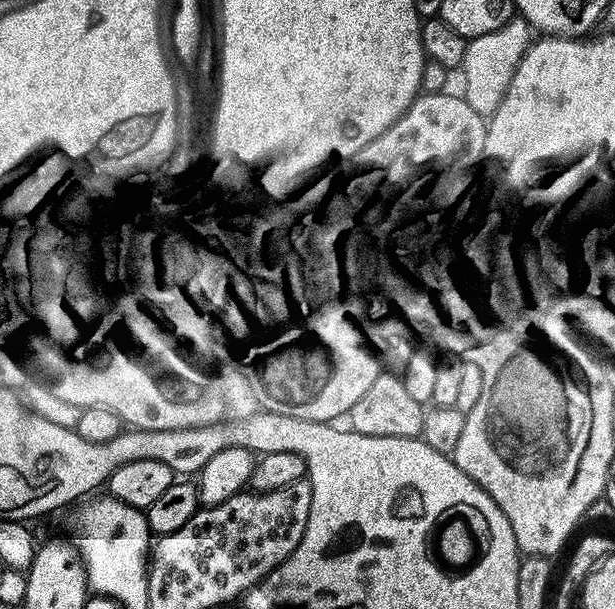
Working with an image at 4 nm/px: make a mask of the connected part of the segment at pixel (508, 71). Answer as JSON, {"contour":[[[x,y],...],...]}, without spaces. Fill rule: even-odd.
{"contour":[[[515,16],[501,28],[487,32],[483,36],[475,36],[465,43],[465,55],[461,61],[460,73],[465,73],[465,90],[463,97],[475,112],[492,116],[499,108],[503,96],[513,79],[515,68],[525,51],[531,45],[531,27],[524,18]]]}

